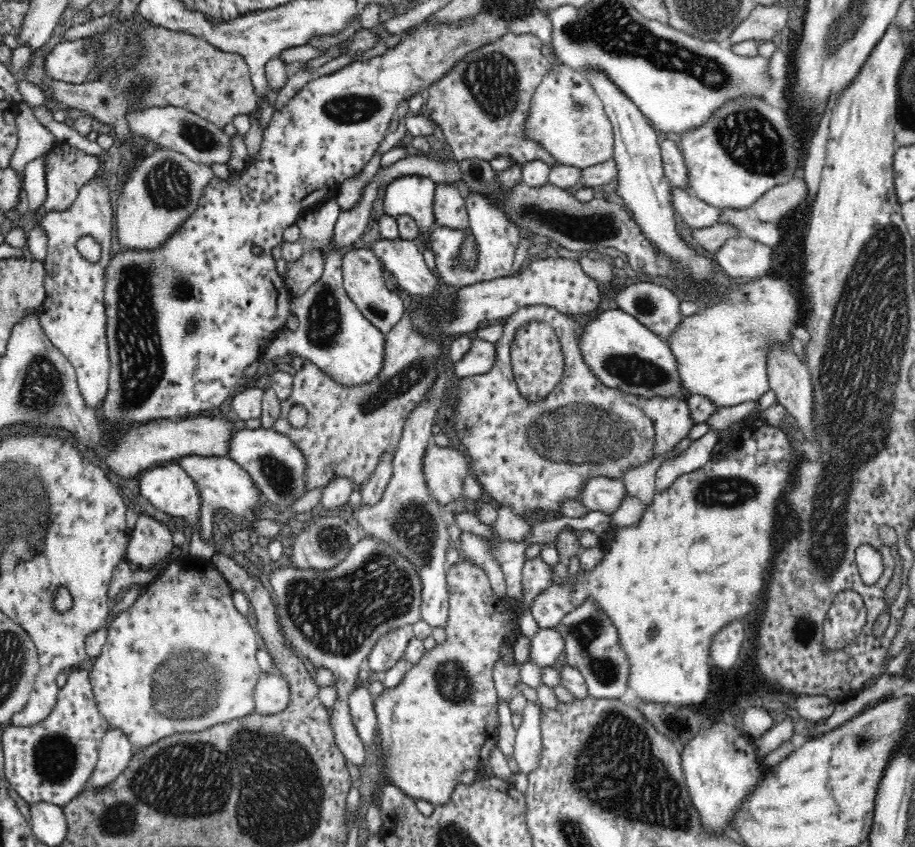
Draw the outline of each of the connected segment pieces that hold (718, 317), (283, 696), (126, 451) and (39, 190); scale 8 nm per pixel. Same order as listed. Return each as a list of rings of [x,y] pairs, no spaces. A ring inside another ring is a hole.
[[[764,278],[742,284],[735,290],[726,293],[721,300],[709,308],[701,308],[697,314],[686,316],[678,324],[676,332],[666,338],[667,343],[678,360],[679,376],[688,389],[687,397],[699,394],[719,406],[736,406],[742,402],[754,402],[771,390],[768,375],[766,350],[768,344],[780,342],[786,344],[790,340],[790,328],[800,326],[800,298],[798,298],[798,282],[794,278]]]
[[[281,676],[261,677],[255,688],[255,712],[260,715],[278,714],[288,706],[290,689]]]
[[[188,417],[174,420],[158,420],[144,424],[136,430],[130,430],[120,442],[120,448],[107,455],[105,460],[113,474],[120,478],[134,478],[152,464],[164,463],[166,460],[180,459],[186,456],[202,456],[205,459],[230,459],[234,424],[220,418]]]
[[[46,154],[34,158],[24,166],[24,190],[28,195],[30,214],[42,214],[45,212],[44,204],[48,188],[46,187]]]

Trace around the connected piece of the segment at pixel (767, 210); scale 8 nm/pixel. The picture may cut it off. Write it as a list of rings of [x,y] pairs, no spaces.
[[[796,178],[770,188],[760,196],[751,208],[761,221],[778,223],[784,216],[796,210],[798,206],[806,206],[808,187],[804,178]]]

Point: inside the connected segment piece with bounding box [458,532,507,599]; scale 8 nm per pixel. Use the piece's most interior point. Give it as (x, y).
(471, 548)

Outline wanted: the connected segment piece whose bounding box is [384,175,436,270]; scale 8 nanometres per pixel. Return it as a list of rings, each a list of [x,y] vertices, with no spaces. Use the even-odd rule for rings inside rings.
[[[420,175],[400,176],[392,180],[384,190],[386,215],[397,218],[406,214],[416,221],[418,232],[425,240],[423,258],[430,270],[434,270],[436,258],[434,251],[428,245],[429,230],[436,224],[434,190],[436,190],[436,184],[431,178]]]

